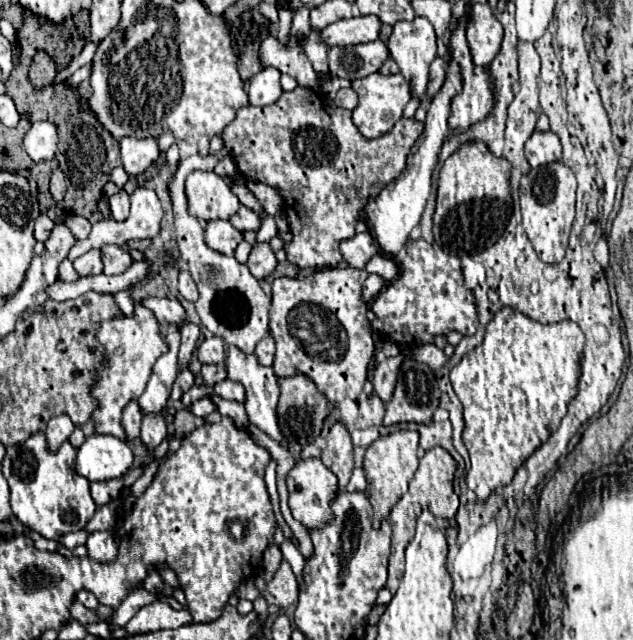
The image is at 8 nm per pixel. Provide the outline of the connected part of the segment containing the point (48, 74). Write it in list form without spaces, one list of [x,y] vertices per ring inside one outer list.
[[[44,52],[36,54],[34,64],[40,64],[40,76],[34,82],[40,82],[40,90],[44,90],[56,78],[56,64]]]

